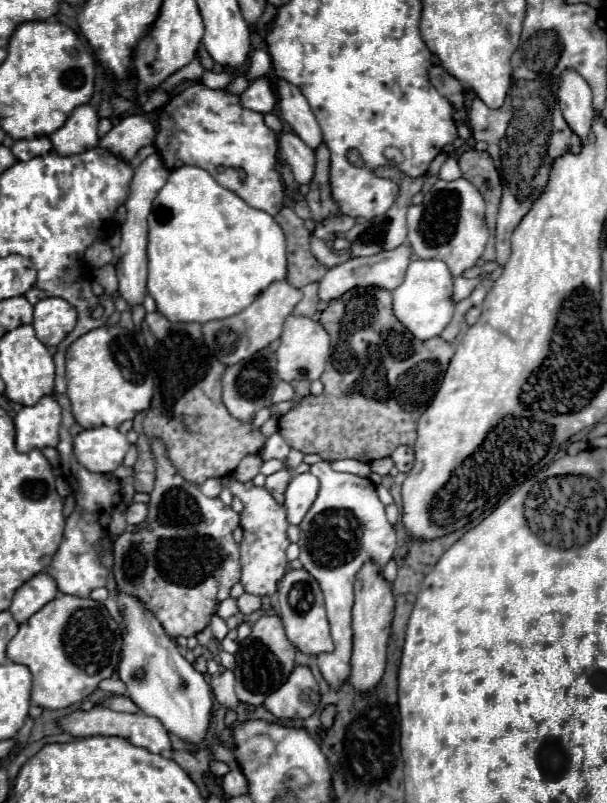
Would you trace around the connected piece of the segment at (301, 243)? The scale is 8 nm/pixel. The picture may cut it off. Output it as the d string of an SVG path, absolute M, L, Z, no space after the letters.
M284 206L274 218L286 234L288 282L296 288L310 282L320 282L320 278L326 274L326 266L322 266L310 252L310 232L306 230L304 220L298 218L290 206Z

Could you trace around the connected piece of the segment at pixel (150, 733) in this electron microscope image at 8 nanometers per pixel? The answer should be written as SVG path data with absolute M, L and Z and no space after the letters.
M96 704L92 710L84 712L84 710L74 710L62 718L56 720L56 724L76 736L76 738L86 738L86 736L120 736L128 742L132 742L134 746L142 746L154 754L160 754L160 752L170 752L172 746L170 746L170 738L168 738L168 732L166 728L162 726L162 722L158 718L152 718L152 716L144 716L142 712L136 712L136 714L126 714L126 712L116 712L116 710L110 710L106 706L100 706Z

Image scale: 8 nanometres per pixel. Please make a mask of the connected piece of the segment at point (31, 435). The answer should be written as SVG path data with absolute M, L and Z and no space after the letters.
M52 396L40 398L34 406L24 406L16 418L16 450L30 452L58 444L62 408Z

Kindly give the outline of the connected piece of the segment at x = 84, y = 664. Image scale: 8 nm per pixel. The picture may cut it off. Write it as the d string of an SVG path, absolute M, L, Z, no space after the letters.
M60 594L20 624L18 634L8 642L6 656L30 668L32 704L58 710L82 702L98 688L100 680L114 674L120 660L120 646L120 628L102 602Z

